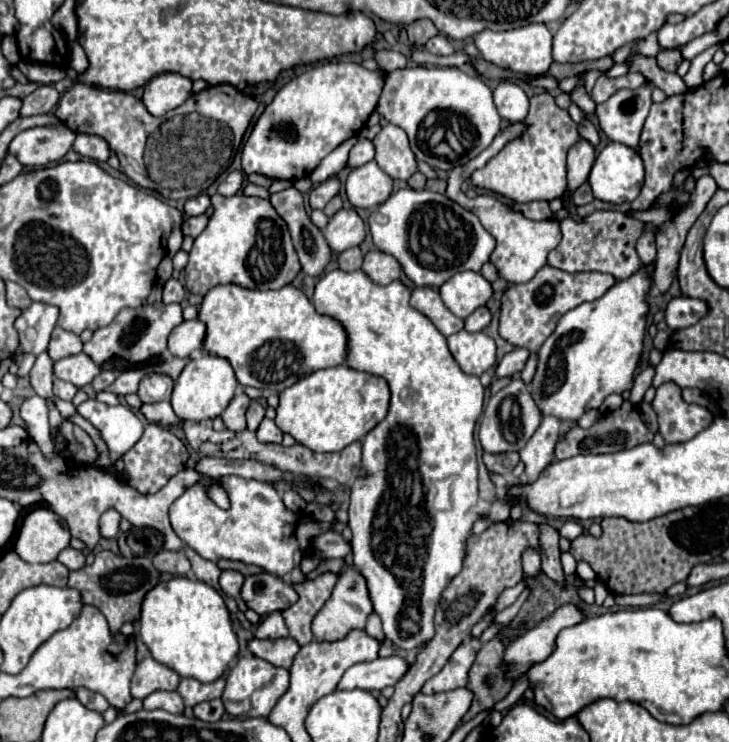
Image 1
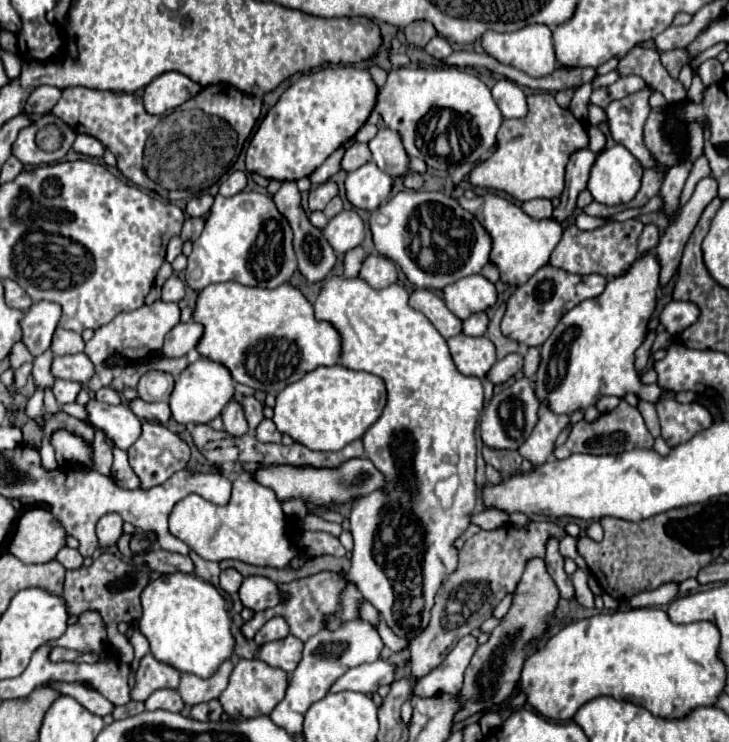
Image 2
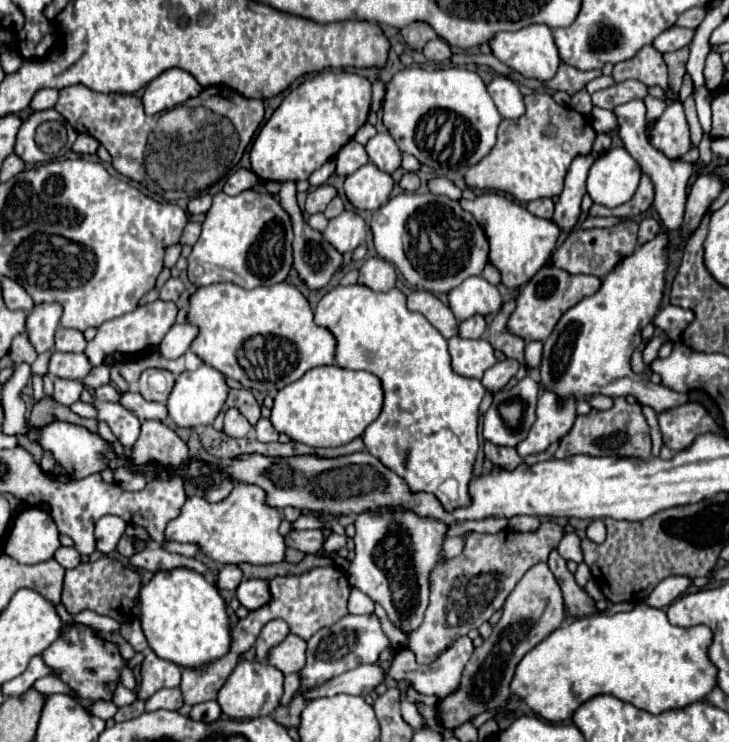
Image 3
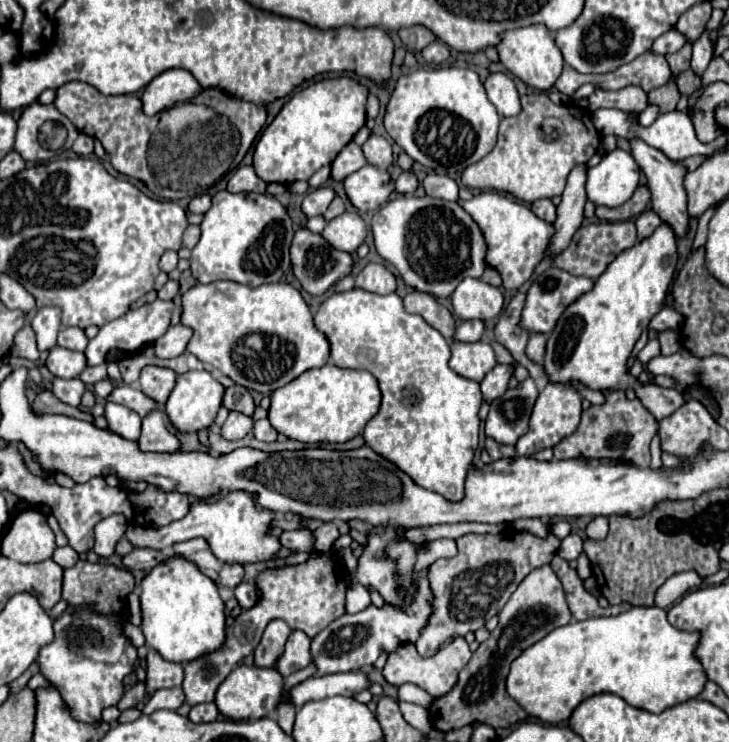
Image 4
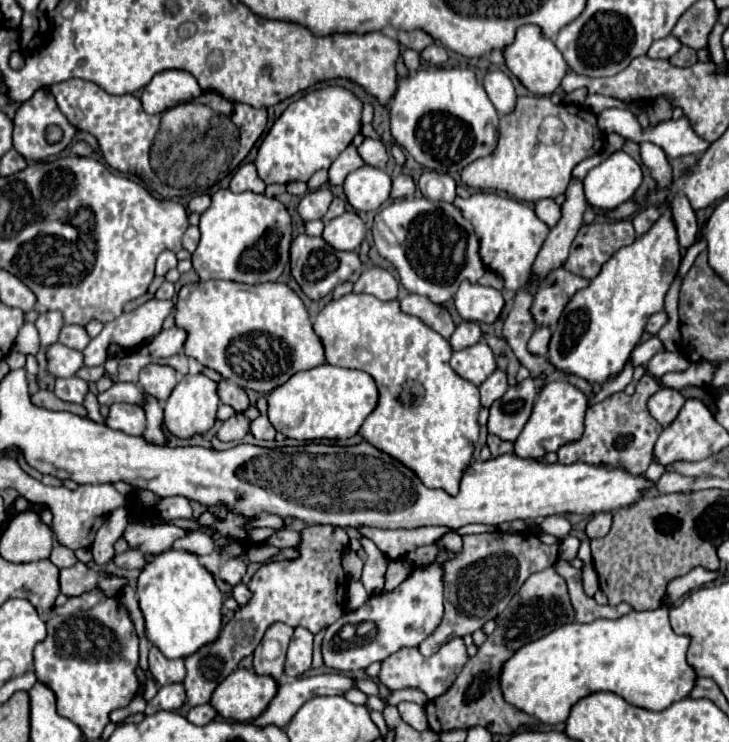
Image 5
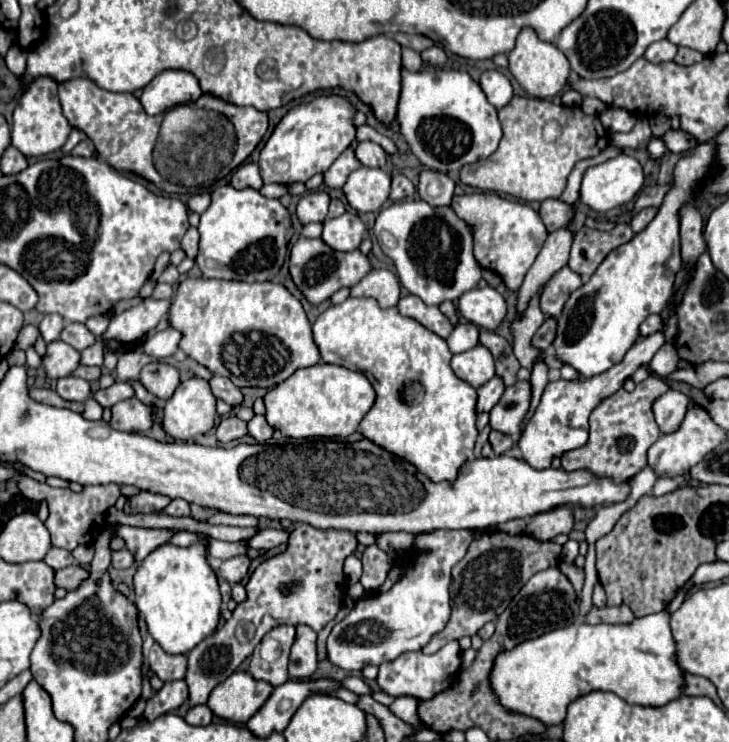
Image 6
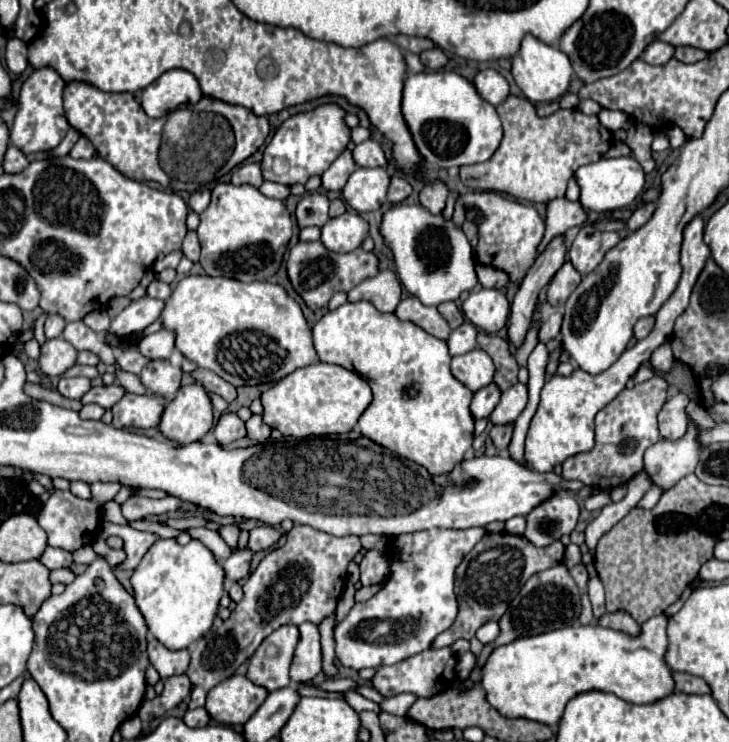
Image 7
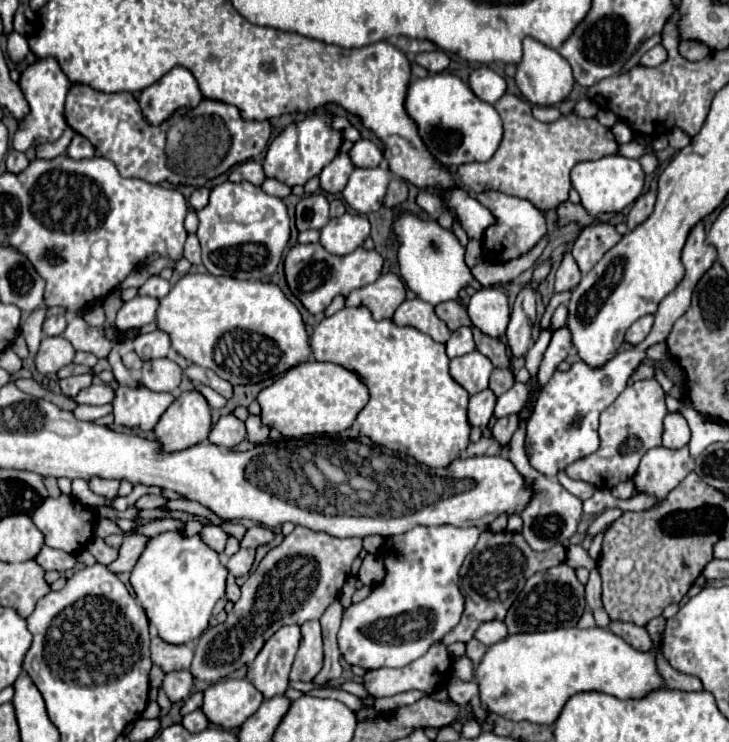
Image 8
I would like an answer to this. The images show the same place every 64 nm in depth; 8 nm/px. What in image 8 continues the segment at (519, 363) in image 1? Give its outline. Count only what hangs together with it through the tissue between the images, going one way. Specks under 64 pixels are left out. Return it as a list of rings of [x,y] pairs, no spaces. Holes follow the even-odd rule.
[[[492,390],[478,392],[476,396],[470,398],[470,404],[468,404],[468,422],[470,426],[478,426],[484,436],[490,436],[488,422],[494,414],[494,404],[496,404],[496,396]]]

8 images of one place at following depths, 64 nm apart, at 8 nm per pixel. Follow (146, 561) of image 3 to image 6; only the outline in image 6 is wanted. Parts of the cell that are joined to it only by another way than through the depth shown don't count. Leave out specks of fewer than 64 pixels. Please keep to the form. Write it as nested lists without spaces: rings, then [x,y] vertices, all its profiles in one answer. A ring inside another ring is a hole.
[[[128,550],[112,552],[112,566],[114,568],[128,568],[132,564],[134,564],[134,560],[132,560],[132,554]]]

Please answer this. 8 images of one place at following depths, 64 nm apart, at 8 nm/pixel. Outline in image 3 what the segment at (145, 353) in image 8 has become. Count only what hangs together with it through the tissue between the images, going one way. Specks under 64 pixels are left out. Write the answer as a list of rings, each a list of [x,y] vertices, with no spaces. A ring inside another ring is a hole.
[[[174,324],[168,330],[168,334],[162,338],[158,352],[164,358],[178,358],[190,348],[190,342],[196,338],[196,334],[198,334],[198,328],[192,324]]]

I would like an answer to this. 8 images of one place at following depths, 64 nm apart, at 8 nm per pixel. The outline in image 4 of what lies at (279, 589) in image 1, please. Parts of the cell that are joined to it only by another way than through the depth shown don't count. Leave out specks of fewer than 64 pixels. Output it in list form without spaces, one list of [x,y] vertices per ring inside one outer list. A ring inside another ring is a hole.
[[[240,582],[234,588],[234,596],[242,608],[252,608],[258,600],[258,588],[252,582]]]

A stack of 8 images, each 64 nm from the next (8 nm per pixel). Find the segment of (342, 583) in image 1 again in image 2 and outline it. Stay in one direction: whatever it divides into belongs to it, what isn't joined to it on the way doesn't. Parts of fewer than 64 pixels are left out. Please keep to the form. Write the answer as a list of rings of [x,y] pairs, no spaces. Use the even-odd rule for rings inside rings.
[[[348,582],[348,588],[344,592],[344,598],[342,598],[342,610],[340,610],[340,616],[332,618],[328,628],[338,628],[344,620],[354,620],[358,618],[358,602],[360,602],[360,592],[354,588],[352,582]]]

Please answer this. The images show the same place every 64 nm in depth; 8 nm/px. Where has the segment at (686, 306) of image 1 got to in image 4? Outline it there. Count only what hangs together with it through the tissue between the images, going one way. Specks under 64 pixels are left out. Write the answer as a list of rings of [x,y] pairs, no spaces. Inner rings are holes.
[[[664,306],[652,320],[650,320],[650,330],[666,330],[666,328],[680,328],[682,324],[682,316],[674,310],[674,308],[668,308]]]

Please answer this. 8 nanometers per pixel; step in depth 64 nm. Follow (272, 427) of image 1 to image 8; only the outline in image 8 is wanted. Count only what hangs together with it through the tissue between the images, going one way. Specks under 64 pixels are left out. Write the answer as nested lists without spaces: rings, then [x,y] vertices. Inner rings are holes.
[[[248,416],[246,430],[248,430],[248,440],[252,444],[262,444],[268,440],[268,426],[260,422],[260,416]]]

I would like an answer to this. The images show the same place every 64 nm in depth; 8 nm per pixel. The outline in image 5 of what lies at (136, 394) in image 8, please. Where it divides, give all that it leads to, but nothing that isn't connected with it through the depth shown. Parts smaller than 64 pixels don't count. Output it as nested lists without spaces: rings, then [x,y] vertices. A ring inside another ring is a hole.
[[[112,404],[106,424],[132,436],[142,436],[146,430],[146,414],[138,404]]]

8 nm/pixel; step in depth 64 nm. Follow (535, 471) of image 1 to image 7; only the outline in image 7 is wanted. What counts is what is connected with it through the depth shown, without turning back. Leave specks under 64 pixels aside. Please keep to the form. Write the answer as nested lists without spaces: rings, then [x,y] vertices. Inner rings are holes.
[[[696,216],[684,230],[684,242],[682,242],[682,268],[684,268],[684,272],[682,272],[680,284],[672,292],[672,296],[662,304],[662,308],[658,310],[654,330],[644,340],[626,348],[624,354],[608,370],[604,370],[596,376],[584,372],[582,368],[576,368],[570,376],[554,374],[544,384],[542,394],[540,394],[540,404],[538,404],[538,410],[536,410],[532,422],[530,422],[530,430],[528,430],[526,446],[524,446],[524,456],[526,456],[526,462],[532,470],[554,472],[556,464],[562,464],[566,458],[582,454],[582,452],[590,452],[594,448],[594,444],[596,444],[594,442],[594,416],[604,406],[608,406],[626,388],[626,382],[630,380],[630,376],[638,370],[640,364],[648,362],[652,350],[670,340],[676,318],[688,308],[692,288],[694,288],[700,272],[704,270],[708,258],[712,256],[710,246],[706,246],[702,242],[702,234],[704,234],[704,224],[702,224],[702,218]]]

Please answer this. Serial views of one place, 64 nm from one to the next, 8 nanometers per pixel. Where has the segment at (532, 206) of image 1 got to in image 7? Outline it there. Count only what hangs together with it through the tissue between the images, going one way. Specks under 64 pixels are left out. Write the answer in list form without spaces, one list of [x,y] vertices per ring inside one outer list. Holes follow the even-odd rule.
[[[566,198],[548,202],[548,218],[546,218],[546,234],[538,246],[538,254],[548,246],[554,236],[564,234],[572,226],[582,226],[588,222],[588,214],[584,212],[580,202],[570,202]]]

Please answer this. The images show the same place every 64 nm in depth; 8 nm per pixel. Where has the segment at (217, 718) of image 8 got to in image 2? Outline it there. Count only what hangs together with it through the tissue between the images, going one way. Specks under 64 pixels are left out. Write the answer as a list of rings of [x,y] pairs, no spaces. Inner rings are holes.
[[[252,658],[252,660],[238,660],[232,674],[228,688],[220,694],[220,704],[230,718],[256,718],[268,716],[274,706],[284,698],[288,688],[288,674],[280,668],[272,668],[266,662]]]

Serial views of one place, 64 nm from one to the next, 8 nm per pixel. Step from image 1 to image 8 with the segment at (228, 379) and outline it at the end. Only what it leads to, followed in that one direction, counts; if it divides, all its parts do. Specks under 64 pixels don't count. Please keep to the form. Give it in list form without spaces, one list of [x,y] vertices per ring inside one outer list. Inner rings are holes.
[[[196,390],[182,392],[154,426],[154,440],[162,452],[180,452],[208,440],[212,416],[208,402]]]

